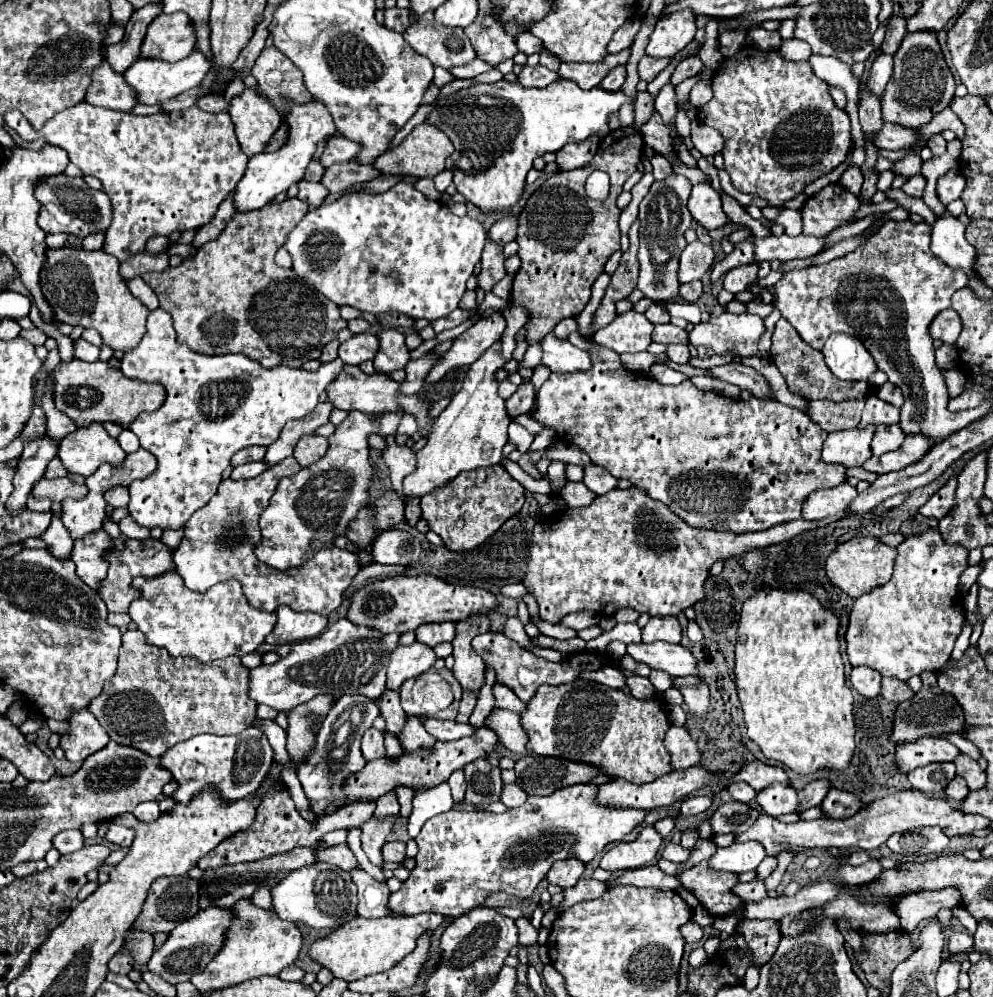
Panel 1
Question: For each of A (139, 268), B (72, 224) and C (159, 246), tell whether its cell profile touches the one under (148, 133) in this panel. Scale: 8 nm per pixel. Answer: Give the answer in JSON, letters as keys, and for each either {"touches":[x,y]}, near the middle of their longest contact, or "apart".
{"A":{"touches":[133,256]},"B":{"touches":[111,208]},"C":{"touches":[154,237]}}

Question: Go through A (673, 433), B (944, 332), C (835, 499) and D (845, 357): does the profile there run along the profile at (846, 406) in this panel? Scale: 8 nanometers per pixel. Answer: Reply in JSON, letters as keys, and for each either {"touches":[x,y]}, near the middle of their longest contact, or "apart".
{"A":{"touches":[815,422]},"B":"apart","C":"apart","D":"apart"}

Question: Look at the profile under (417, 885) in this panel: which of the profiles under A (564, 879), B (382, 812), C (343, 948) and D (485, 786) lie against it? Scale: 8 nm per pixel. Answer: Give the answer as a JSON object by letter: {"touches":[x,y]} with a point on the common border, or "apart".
{"A":{"touches":[566,859]},"B":"apart","C":{"touches":[423,912]},"D":{"touches":[475,808]}}

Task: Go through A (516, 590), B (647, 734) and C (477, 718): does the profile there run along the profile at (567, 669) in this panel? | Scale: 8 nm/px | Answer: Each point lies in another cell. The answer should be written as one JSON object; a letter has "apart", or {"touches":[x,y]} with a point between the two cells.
{"A":"apart","B":{"touches":[551,684]},"C":{"touches":[493,671]}}

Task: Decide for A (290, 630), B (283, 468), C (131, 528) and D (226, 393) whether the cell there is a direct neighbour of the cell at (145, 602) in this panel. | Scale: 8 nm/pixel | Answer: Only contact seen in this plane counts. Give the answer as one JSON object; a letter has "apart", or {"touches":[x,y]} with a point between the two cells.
{"A":{"touches":[273,626]},"B":{"touches":[218,583]},"C":"apart","D":"apart"}

